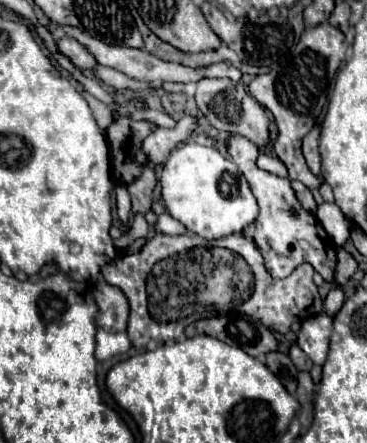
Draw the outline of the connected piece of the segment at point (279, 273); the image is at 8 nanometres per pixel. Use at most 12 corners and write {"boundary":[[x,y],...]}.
{"boundary":[[235,135],[229,155],[259,201],[247,227],[273,277],[311,263],[333,281],[335,243],[287,179],[255,165]]}

